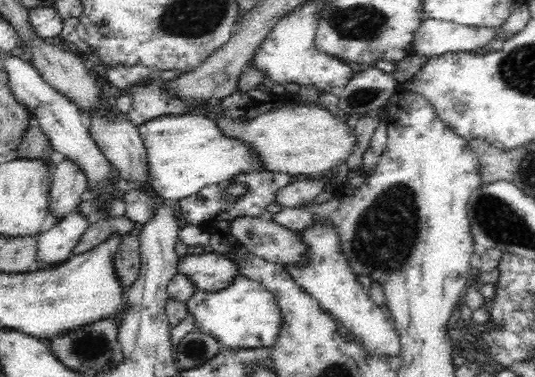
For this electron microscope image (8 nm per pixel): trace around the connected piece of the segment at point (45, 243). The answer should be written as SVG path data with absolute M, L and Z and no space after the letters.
M78 210L67 212L54 228L37 238L37 260L39 270L53 269L68 262L75 246L79 244L90 223Z

